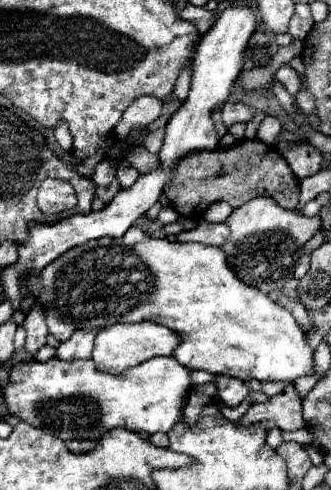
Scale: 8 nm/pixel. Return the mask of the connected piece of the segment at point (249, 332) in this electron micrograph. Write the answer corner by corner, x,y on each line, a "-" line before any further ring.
132,226
122,238
90,240
68,250
50,262
40,276
42,290
38,294
38,302
46,310
50,334
60,342
64,342
78,328
98,330
116,322
148,320
186,336
186,340
182,340
174,350
174,358
190,370
258,380
262,384
296,382
300,376
314,374
314,352
296,318
292,318
286,308
272,302
258,288
240,282
228,268
224,252
216,246
168,242
166,238
152,238

